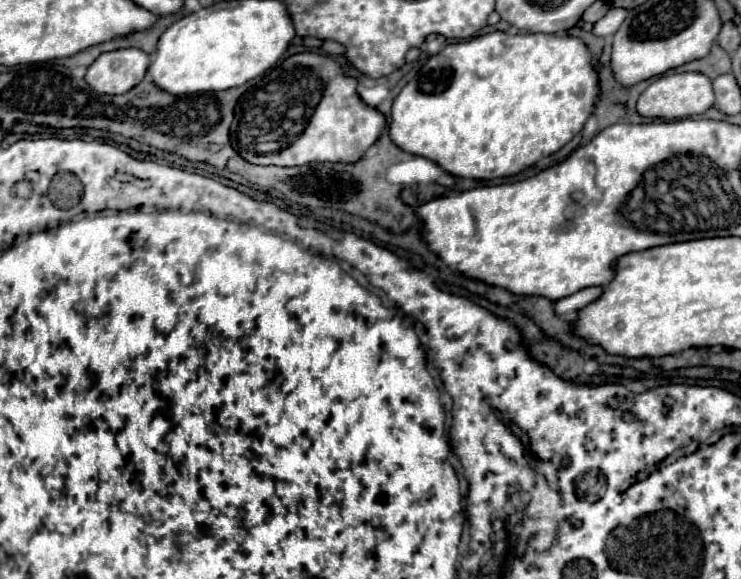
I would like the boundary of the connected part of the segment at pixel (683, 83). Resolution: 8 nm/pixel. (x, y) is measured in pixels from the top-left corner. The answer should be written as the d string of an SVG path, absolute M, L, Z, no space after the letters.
M672 73L662 75L650 87L638 97L638 113L642 117L658 117L666 121L684 119L692 115L700 115L708 111L714 105L714 93L712 93L712 81L706 75L700 73Z

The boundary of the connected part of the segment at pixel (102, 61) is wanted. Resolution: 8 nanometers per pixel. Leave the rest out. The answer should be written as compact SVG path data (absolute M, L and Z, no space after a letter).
M118 49L102 53L86 71L86 83L100 93L120 95L138 85L148 69L148 53Z

